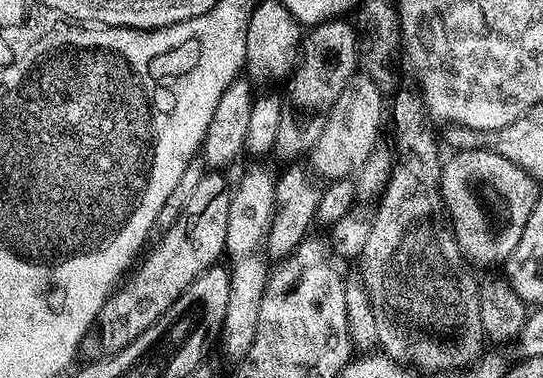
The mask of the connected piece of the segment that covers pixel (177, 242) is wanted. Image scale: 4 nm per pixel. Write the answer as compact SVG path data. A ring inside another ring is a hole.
M209 172L199 180L198 188L192 193L191 200L187 201L187 206L180 212L175 224L163 231L157 243L152 243L153 251L151 246L136 269L114 289L103 304L95 323L97 346L102 350L102 355L118 354L123 348L127 348L127 344L131 344L135 336L151 328L151 324L155 324L159 316L163 316L163 312L167 312L167 308L171 308L171 304L179 300L181 293L199 275L222 261L231 193L230 183L225 183L223 175L225 174L221 172Z

